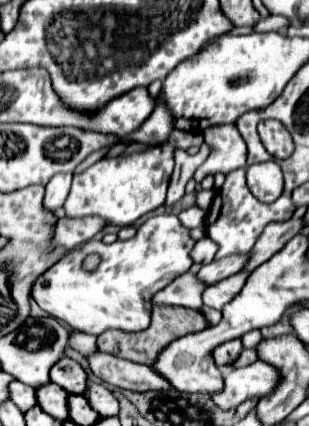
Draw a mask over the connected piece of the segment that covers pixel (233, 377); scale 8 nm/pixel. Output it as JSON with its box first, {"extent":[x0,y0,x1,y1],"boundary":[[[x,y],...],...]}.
{"extent":[211,362,281,410],"boundary":[[[255,362],[245,368],[225,372],[225,388],[219,394],[211,394],[213,402],[223,410],[233,410],[249,398],[263,398],[279,386],[281,372],[267,362]]]}

